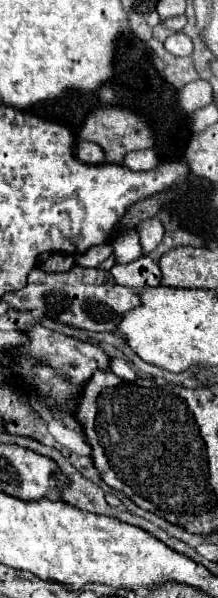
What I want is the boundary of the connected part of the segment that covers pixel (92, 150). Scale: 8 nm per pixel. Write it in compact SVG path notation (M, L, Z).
M79 138L75 140L75 156L77 156L77 160L81 160L85 164L103 164L105 162L101 146L87 142L87 140L79 140Z

